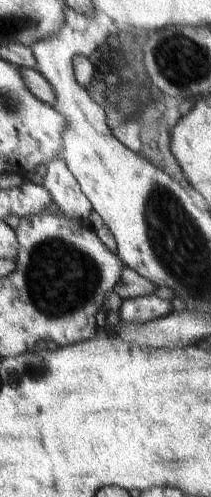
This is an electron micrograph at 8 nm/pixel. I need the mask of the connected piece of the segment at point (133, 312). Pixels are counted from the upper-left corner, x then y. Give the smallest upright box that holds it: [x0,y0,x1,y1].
[120,291,171,324]

